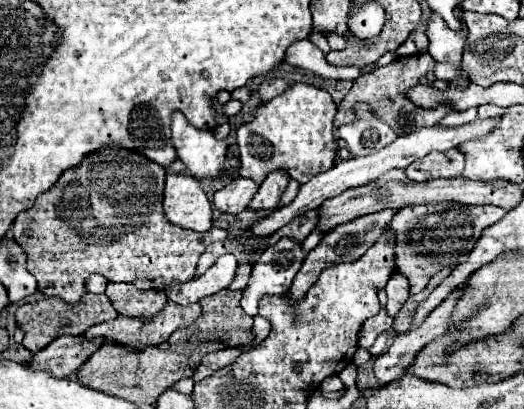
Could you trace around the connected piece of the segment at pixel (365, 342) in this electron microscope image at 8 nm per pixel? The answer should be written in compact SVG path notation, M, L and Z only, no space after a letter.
M381 309L381 313L377 313L375 317L371 317L363 323L361 333L359 333L359 347L369 349L375 343L375 339L379 337L379 333L389 331L391 325L393 325L393 317L387 315L387 309Z

